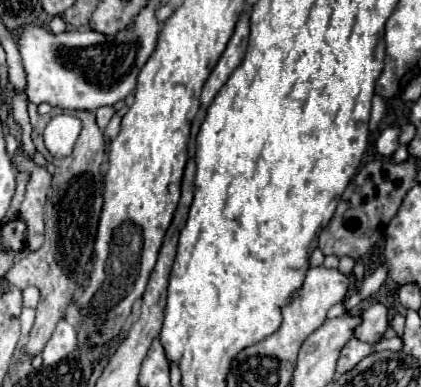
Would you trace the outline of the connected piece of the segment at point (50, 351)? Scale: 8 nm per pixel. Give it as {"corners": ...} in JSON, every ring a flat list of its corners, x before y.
{"corners":[[61,319,57,323,51,339,47,341,47,345,41,351,43,365,53,365,53,363,61,361,63,357,67,357,75,349,75,343,77,343,75,329,65,319]]}

